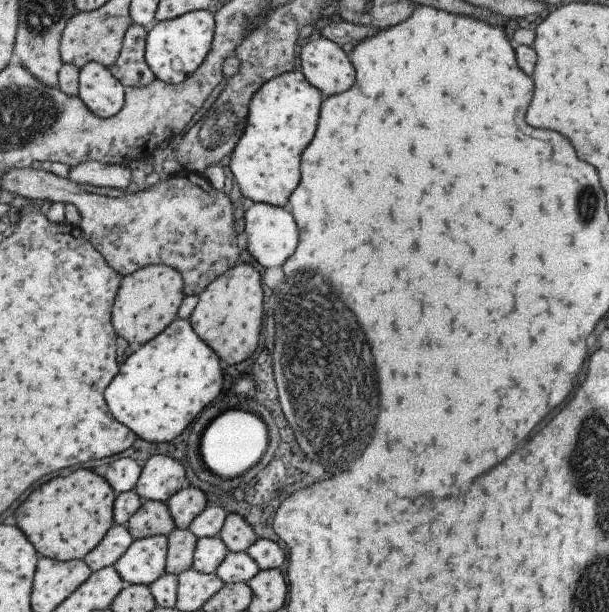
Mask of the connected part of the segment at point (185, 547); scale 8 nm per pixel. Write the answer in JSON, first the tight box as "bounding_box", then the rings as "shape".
{"bounding_box":[165,528,197,575],"shape":[[[175,528],[167,536],[165,572],[173,575],[191,568],[197,538],[188,529]]]}

